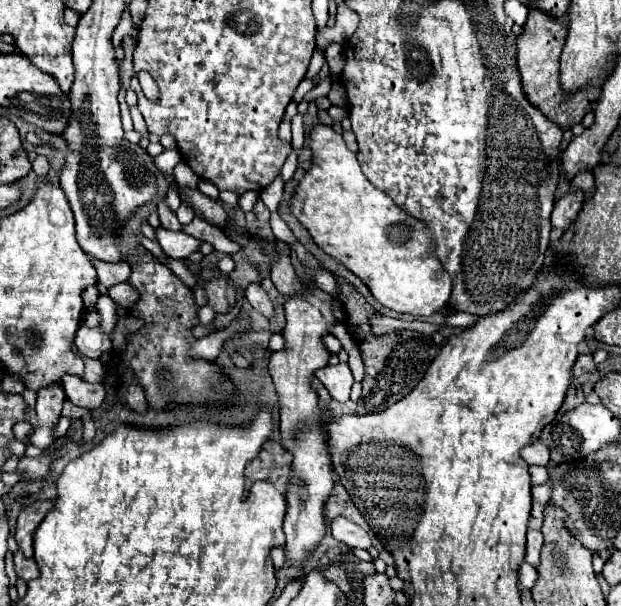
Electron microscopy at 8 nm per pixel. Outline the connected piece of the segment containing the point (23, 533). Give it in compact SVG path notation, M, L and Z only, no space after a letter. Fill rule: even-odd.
M36 500L28 506L22 508L20 516L18 516L18 526L16 526L16 542L20 546L20 550L24 552L24 556L32 558L34 556L34 548L32 548L32 536L36 532L36 528L40 526L40 522L44 520L44 516L54 508L52 500Z

